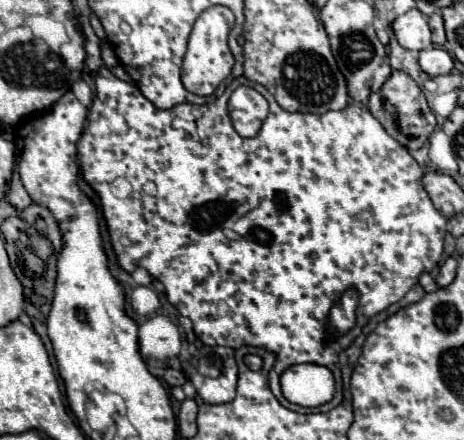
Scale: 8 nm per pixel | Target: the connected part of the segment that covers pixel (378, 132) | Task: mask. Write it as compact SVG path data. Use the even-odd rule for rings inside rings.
M100 67L98 77L96 77L96 97L94 103L90 107L88 113L88 121L86 121L86 129L82 133L82 139L78 143L78 163L82 167L84 179L86 183L90 183L90 187L98 193L102 209L104 209L104 217L108 223L108 231L110 231L110 239L112 239L112 247L118 255L118 263L122 265L122 269L126 269L128 273L132 273L136 267L144 267L154 279L160 279L160 283L166 289L166 297L168 301L180 311L182 317L188 317L194 325L194 333L196 337L204 343L204 345L224 345L224 347L232 347L232 349L240 349L242 345L252 345L252 347L262 347L266 351L272 351L276 355L276 363L270 371L270 389L276 395L276 399L296 411L296 413L326 413L330 409L334 409L336 405L340 405L342 401L342 377L340 377L340 367L338 367L338 353L356 339L356 335L360 333L360 327L376 313L384 311L388 305L400 301L410 287L414 287L418 283L418 277L422 271L432 271L440 257L442 257L442 243L444 243L444 235L446 235L446 221L442 217L442 213L432 205L432 201L428 199L428 193L422 185L422 177L424 177L424 169L414 161L414 157L408 153L406 147L402 147L398 141L394 141L384 127L370 115L368 109L350 103L348 107L340 109L340 111L326 111L322 115L312 115L312 113L288 113L284 111L276 99L258 83L250 83L246 77L236 77L224 91L222 97L218 97L214 103L204 105L202 107L202 119L196 119L196 123L200 127L204 127L204 131L198 133L200 139L192 139L192 135L184 129L176 131L172 127L174 117L180 117L187 121L194 120L194 105L190 103L182 103L174 106L168 111L160 111L156 109L142 93L136 85L126 83L118 77L114 77L106 67ZM240 85L250 85L256 91L260 91L264 95L264 99L270 105L270 113L264 119L262 129L250 137L244 139L240 137L230 121L228 115L228 99L232 95L232 91ZM116 179L126 179L132 187L128 197L116 197L114 195L114 181ZM152 181L156 185L156 193L150 195L144 191L144 185ZM346 289L356 289L358 291L358 325L356 329L352 329L346 339L338 339L338 341L328 341L324 339L324 331L326 331L326 321L328 321L328 311L330 307L340 299L342 291ZM296 363L316 363L322 367L328 367L334 373L336 379L336 393L334 399L326 405L320 407L300 407L294 405L290 401L284 399L282 391L280 391L280 375L284 373L284 369L288 365L296 365Z

